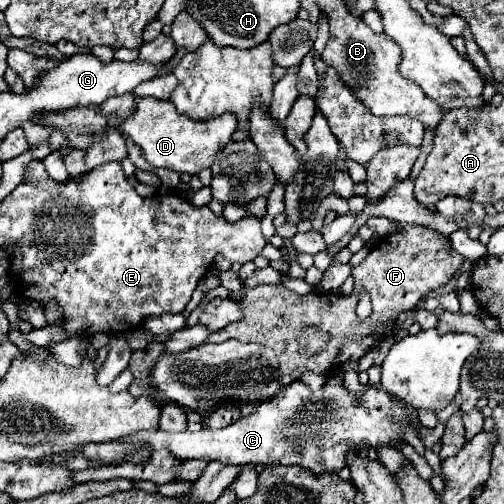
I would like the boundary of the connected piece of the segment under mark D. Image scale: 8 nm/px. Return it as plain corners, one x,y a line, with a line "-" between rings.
136,97
134,111
124,123
114,125
118,133
130,137
140,149
144,159
152,167
168,167
178,173
196,175
200,169
212,165
214,155
230,141
236,129
236,117
226,113
210,121
194,121
176,111
172,101
158,101
154,97

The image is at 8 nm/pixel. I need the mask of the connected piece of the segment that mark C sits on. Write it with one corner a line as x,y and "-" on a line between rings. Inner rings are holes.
294,381
292,385
286,385
276,397
262,401
254,413
220,431
136,431
116,441
88,443
84,445
82,455
96,465
114,465
124,461
128,453
134,453
140,447
148,447
150,451
168,449
178,461
206,459
220,461
224,465
250,463
262,467
300,465
320,475
338,473
344,469
348,465
348,453
360,451
362,447
394,447
392,443
398,441
394,435
402,435
402,425
414,425
412,409
408,409
400,399
392,397
380,387
366,385
360,393
352,393
344,385
324,383
318,391
310,391
306,383
-
326,395
330,395
330,399
326,399

